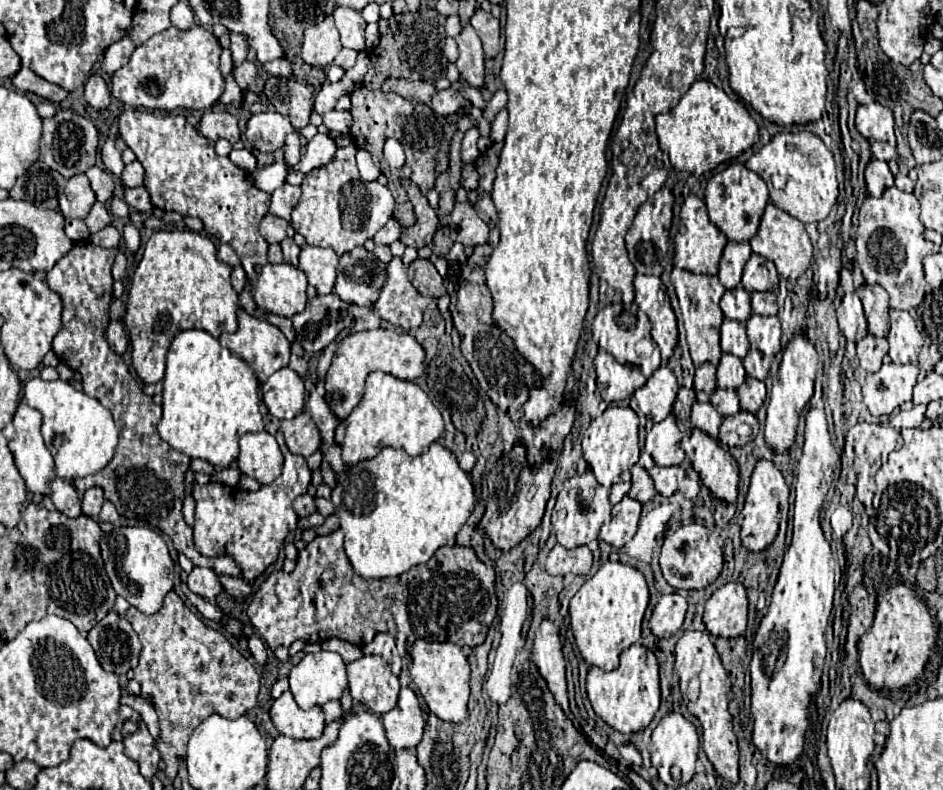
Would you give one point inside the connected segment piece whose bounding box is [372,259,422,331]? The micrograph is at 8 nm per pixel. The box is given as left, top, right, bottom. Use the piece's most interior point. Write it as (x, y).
(397, 304)

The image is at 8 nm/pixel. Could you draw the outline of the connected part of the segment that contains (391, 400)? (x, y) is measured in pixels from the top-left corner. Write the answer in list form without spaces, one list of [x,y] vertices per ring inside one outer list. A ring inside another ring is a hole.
[[[384,371],[368,375],[366,393],[344,423],[346,437],[342,443],[342,459],[346,466],[370,459],[384,447],[404,449],[408,455],[422,455],[444,431],[442,413],[434,407],[430,397],[416,383],[396,379]]]

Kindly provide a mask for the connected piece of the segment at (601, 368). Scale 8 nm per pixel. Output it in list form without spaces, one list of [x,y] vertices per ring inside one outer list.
[[[598,351],[594,359],[594,367],[598,373],[596,387],[600,391],[600,397],[606,403],[622,401],[632,397],[632,393],[646,383],[646,377],[642,377],[640,369],[634,365],[620,365],[610,353]]]

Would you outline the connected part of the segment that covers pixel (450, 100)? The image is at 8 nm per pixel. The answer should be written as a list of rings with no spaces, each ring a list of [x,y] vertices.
[[[444,89],[444,91],[436,91],[432,101],[430,101],[430,109],[438,115],[452,115],[456,113],[460,107],[464,105],[464,97],[454,91],[454,89]]]

